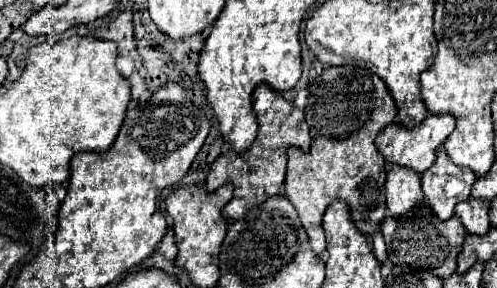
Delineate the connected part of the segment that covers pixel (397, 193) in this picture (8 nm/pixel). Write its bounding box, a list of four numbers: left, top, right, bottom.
[385,164,423,214]

